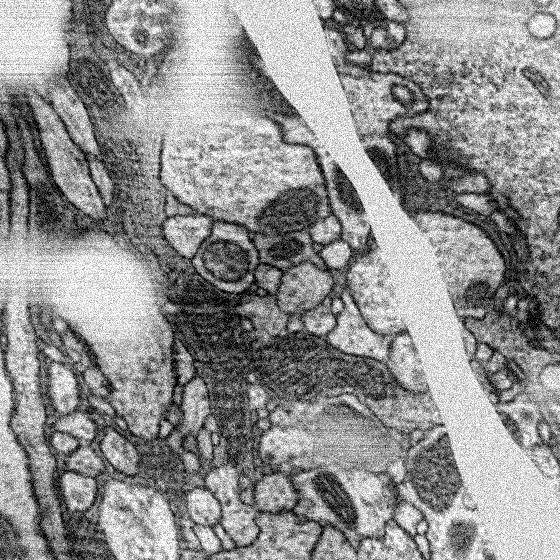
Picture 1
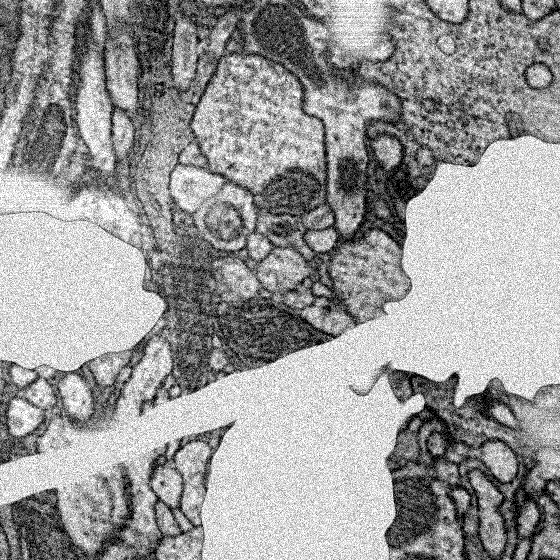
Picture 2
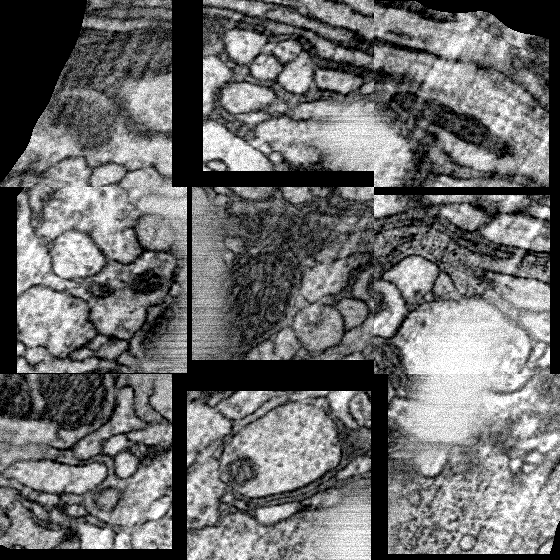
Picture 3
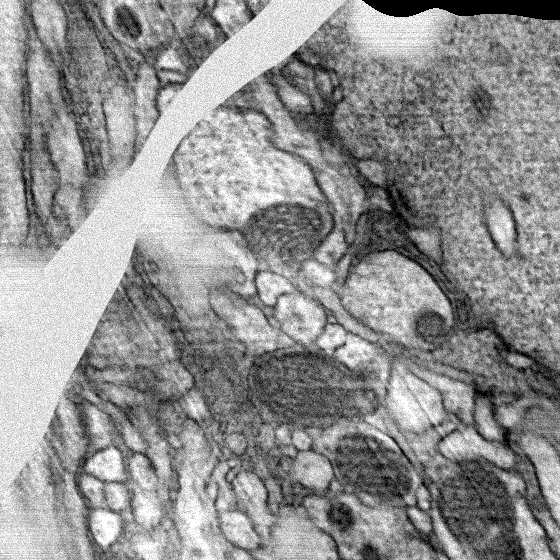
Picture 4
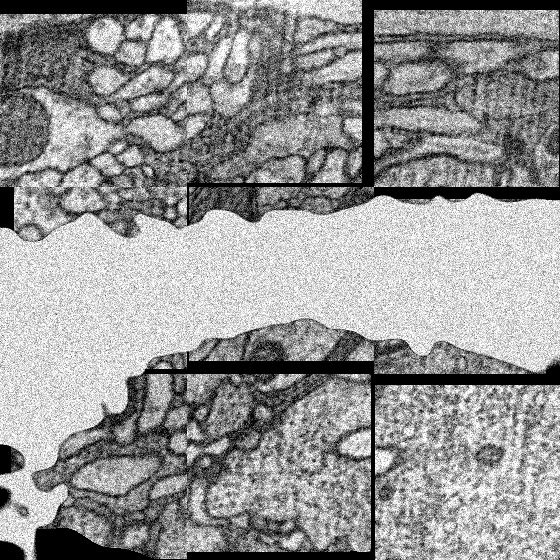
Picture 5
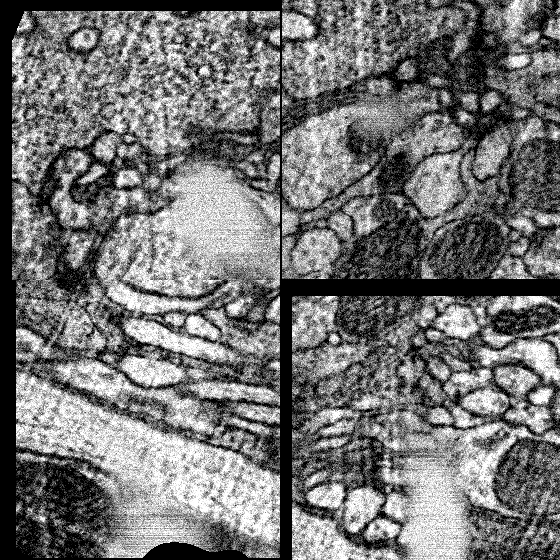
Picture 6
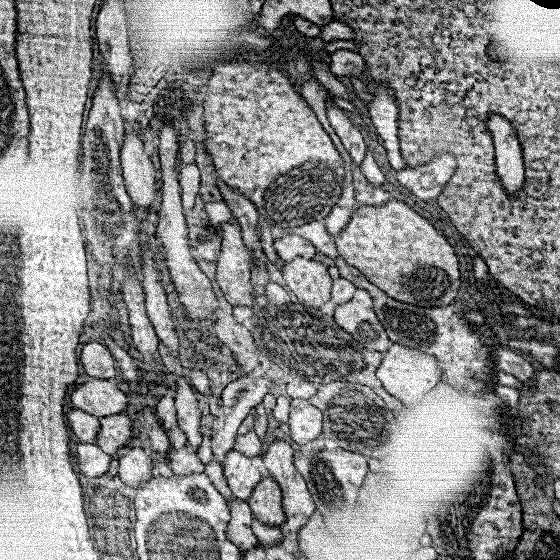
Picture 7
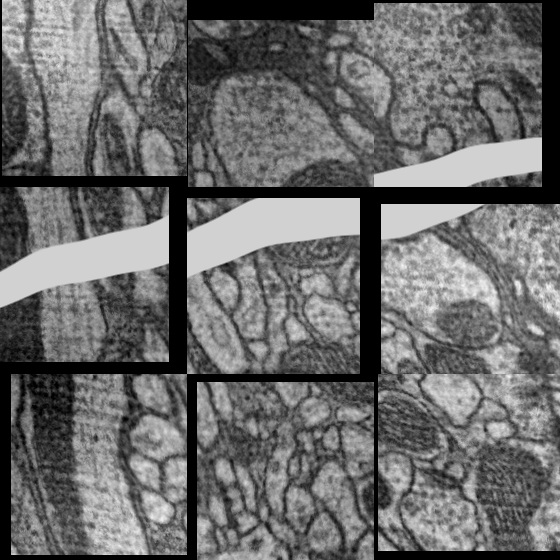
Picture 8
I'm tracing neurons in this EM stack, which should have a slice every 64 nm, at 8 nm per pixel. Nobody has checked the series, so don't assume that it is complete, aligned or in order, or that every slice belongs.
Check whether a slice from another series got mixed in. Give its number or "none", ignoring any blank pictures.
none

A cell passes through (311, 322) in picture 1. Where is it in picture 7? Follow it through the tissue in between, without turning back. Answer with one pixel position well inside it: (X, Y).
(342, 292)

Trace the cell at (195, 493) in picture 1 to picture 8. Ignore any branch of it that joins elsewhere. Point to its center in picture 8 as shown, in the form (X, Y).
(301, 509)

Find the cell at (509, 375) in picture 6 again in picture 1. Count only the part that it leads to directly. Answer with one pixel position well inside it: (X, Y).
(276, 495)

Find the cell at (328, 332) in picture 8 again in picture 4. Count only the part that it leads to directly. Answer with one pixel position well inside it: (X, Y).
(303, 319)

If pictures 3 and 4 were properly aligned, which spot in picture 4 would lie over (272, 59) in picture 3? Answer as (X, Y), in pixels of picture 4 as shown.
(103, 493)

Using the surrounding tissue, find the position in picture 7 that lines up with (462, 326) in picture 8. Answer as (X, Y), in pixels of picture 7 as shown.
(419, 284)

